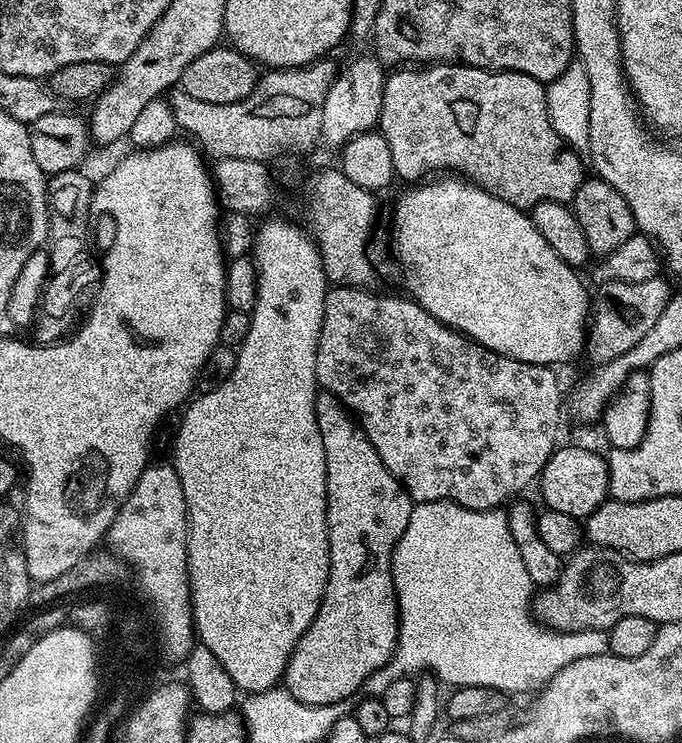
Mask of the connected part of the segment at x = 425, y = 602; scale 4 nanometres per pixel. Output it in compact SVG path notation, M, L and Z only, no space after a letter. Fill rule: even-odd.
M439 500L438 502L426 502L416 504L410 514L410 522L406 522L408 540L404 544L397 542L400 552L394 550L392 555L392 568L400 568L400 590L396 593L396 601L400 607L400 633L396 639L396 652L386 666L379 668L375 674L368 679L367 687L372 688L371 695L379 698L390 686L390 682L403 680L409 674L431 673L441 685L465 688L466 686L486 686L505 694L511 692L532 692L539 693L541 688L545 688L566 666L572 662L578 662L582 658L591 656L602 656L608 652L607 631L595 628L585 632L557 632L555 628L547 627L536 619L533 612L534 585L530 582L530 574L526 574L526 566L522 563L522 554L518 554L518 545L514 543L514 534L510 534L508 525L508 513L504 510L493 510L490 512L479 512L470 510L461 504L455 504L449 500Z

